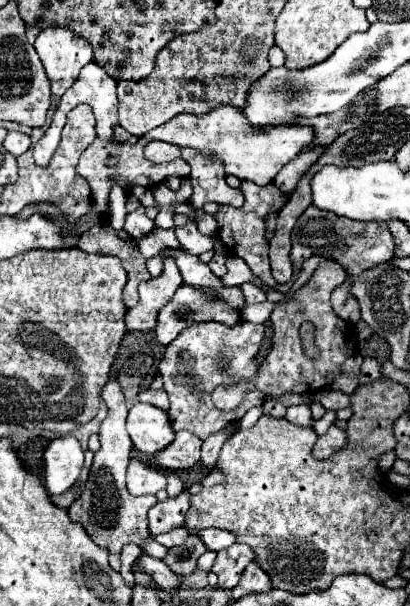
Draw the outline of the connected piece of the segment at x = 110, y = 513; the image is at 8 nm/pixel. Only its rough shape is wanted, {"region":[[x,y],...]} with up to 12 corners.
{"region":[[121,386],[101,390],[101,448],[69,518],[109,550],[147,540],[155,496],[125,486],[131,438]]}

